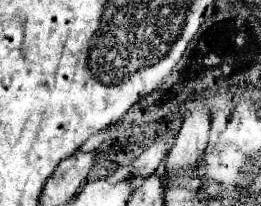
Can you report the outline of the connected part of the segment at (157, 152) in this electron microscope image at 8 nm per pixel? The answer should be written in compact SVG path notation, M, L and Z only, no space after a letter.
M156 141L156 145L148 147L130 167L128 167L128 173L126 177L150 177L156 167L164 161L166 157L166 149L168 149L168 141Z

